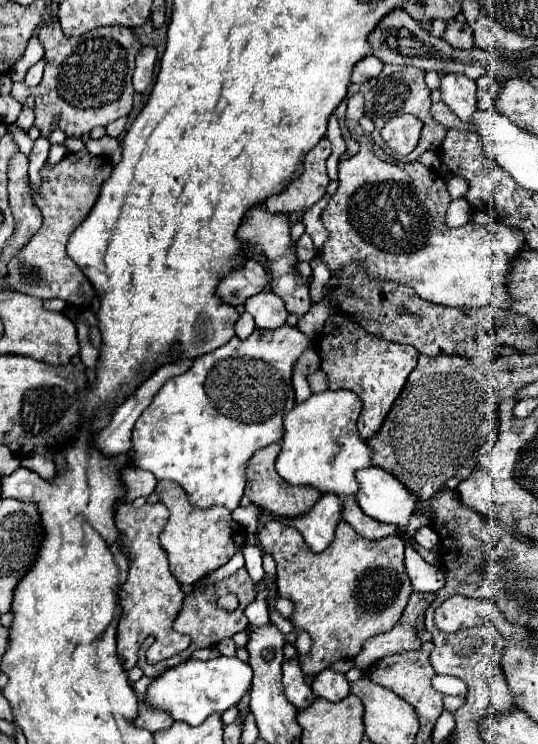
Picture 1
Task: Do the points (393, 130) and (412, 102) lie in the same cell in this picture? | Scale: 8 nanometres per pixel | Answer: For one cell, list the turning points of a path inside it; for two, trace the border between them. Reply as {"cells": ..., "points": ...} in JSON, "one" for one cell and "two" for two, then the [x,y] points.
{"cells":"two","points":[[387,150],[386,142],[381,138],[381,130],[391,118],[400,115],[413,115],[423,122],[424,128],[419,143],[408,156],[389,152]]}

